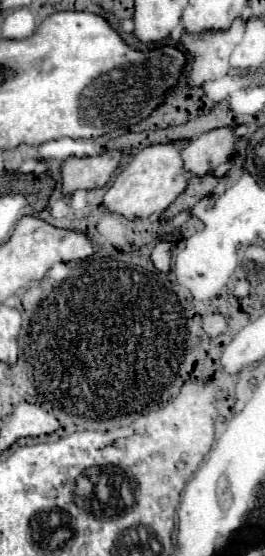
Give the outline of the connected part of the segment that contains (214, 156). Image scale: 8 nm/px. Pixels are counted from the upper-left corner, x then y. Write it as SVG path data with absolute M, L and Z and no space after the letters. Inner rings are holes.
M235 127L211 129L187 143L187 147L183 149L183 161L189 173L201 177L213 171L217 165L225 163L235 153L235 147Z

